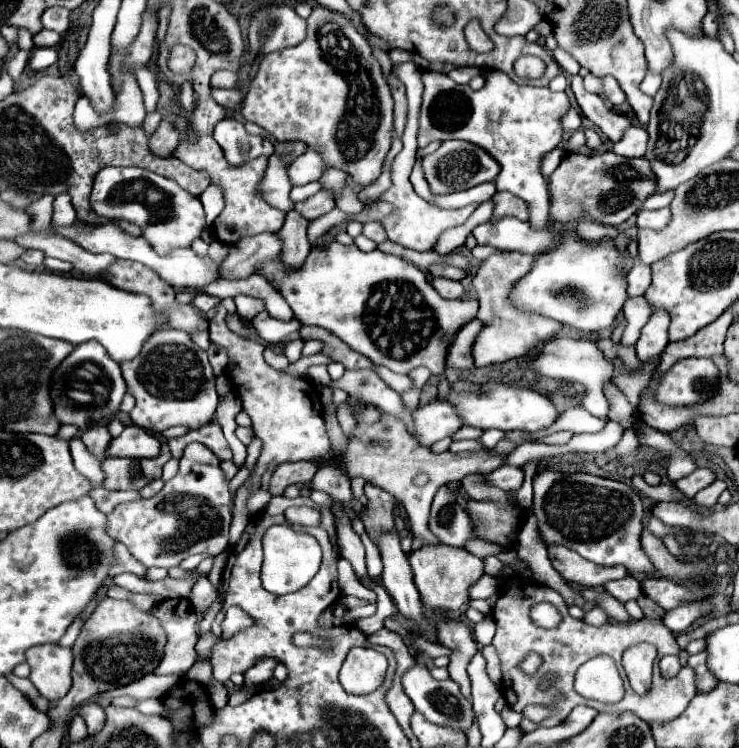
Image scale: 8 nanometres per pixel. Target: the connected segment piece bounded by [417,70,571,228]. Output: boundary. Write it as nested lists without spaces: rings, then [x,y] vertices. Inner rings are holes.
[[[425,70],[421,74],[421,80],[425,84],[423,90],[423,106],[421,106],[421,118],[419,118],[419,134],[417,144],[419,150],[425,148],[429,142],[437,140],[467,140],[481,148],[485,148],[489,154],[495,154],[497,162],[501,164],[501,174],[495,178],[497,192],[511,192],[519,198],[523,198],[529,206],[529,223],[533,228],[545,228],[547,216],[549,216],[549,192],[545,178],[541,174],[541,158],[559,146],[563,140],[563,126],[561,118],[569,110],[569,98],[565,92],[551,92],[549,88],[537,88],[537,86],[519,86],[515,84],[507,74],[501,70],[489,72],[485,78],[485,86],[481,90],[471,90],[469,86],[461,86],[453,82],[447,74]]]

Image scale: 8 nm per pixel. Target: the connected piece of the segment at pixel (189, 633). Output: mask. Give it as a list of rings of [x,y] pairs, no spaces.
[[[169,598],[151,608],[151,614],[159,618],[165,634],[165,656],[155,668],[155,674],[175,674],[183,678],[195,664],[195,642],[199,616],[187,598]]]

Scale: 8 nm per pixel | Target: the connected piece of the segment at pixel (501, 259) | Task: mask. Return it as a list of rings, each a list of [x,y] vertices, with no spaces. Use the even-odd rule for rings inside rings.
[[[495,252],[491,254],[477,270],[473,278],[473,288],[477,292],[477,298],[481,302],[477,318],[483,322],[483,328],[479,336],[473,342],[471,354],[475,360],[477,368],[491,366],[491,364],[501,364],[511,358],[519,358],[529,354],[531,350],[539,348],[541,344],[553,340],[557,332],[563,328],[561,322],[549,320],[549,318],[539,318],[537,314],[519,314],[515,306],[511,306],[509,292],[511,286],[531,270],[535,256],[533,254],[523,254],[523,252]]]

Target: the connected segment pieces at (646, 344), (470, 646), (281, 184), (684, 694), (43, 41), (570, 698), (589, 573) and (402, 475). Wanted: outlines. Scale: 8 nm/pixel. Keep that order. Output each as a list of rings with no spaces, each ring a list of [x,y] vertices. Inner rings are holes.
[[[657,310],[649,318],[649,322],[641,330],[641,338],[637,342],[637,356],[641,362],[655,362],[659,354],[665,350],[669,344],[667,340],[667,328],[669,328],[671,316],[667,310]]]
[[[455,620],[439,622],[437,630],[439,630],[437,640],[443,646],[453,648],[451,662],[449,662],[449,674],[461,686],[463,696],[471,698],[471,680],[467,674],[467,666],[469,666],[471,658],[477,654],[477,644],[473,640],[473,634],[465,624],[455,622]]]
[[[275,154],[269,158],[267,174],[261,182],[261,194],[265,202],[271,202],[271,206],[289,212],[293,210],[293,202],[289,198],[291,182],[287,178],[287,166],[283,164],[281,158],[275,158]]]
[[[655,662],[655,666],[653,666],[653,690],[651,690],[651,694],[645,694],[644,696],[637,696],[635,690],[629,686],[628,678],[626,673],[623,672],[623,668],[619,668],[619,672],[624,681],[625,694],[621,701],[611,707],[611,713],[631,711],[648,723],[669,722],[669,720],[675,720],[675,718],[680,716],[697,694],[695,672],[694,670],[689,670],[689,666],[681,668],[675,678],[665,678],[659,672],[659,666]]]
[[[41,30],[41,32],[37,32],[35,34],[35,46],[37,48],[41,48],[41,46],[55,46],[57,42],[59,42],[59,34],[55,32],[55,30]]]
[[[519,576],[505,578],[503,588],[501,588],[501,596],[499,596],[499,600],[495,604],[495,610],[493,610],[493,618],[497,622],[497,634],[493,638],[493,646],[495,646],[497,654],[499,654],[501,672],[503,672],[503,682],[499,684],[499,690],[501,690],[503,698],[507,700],[507,706],[511,710],[515,710],[515,712],[523,712],[523,708],[527,704],[551,704],[551,706],[557,708],[557,714],[553,718],[549,718],[549,720],[543,720],[541,724],[533,724],[531,720],[523,718],[521,720],[521,730],[523,732],[531,732],[531,730],[537,730],[541,726],[543,728],[557,726],[557,724],[561,724],[569,716],[569,712],[575,706],[587,704],[585,698],[579,698],[579,694],[575,694],[575,690],[571,690],[571,682],[575,678],[575,670],[583,662],[587,662],[587,658],[595,658],[595,654],[611,654],[611,658],[615,658],[615,662],[619,662],[619,666],[621,666],[623,652],[629,646],[635,646],[635,644],[641,644],[641,642],[653,644],[657,648],[657,658],[681,652],[673,632],[663,622],[647,620],[647,618],[643,617],[643,620],[639,620],[639,622],[607,624],[603,628],[593,628],[593,626],[585,624],[583,620],[575,620],[569,614],[567,604],[565,604],[565,600],[561,598],[559,592],[555,592],[549,586],[543,586],[543,584],[537,584],[537,582],[519,578]],[[533,598],[539,598],[539,600],[555,604],[557,610],[563,614],[563,622],[557,628],[553,628],[553,630],[545,630],[545,628],[535,626],[531,622],[531,618],[529,618],[529,608],[533,606]],[[525,652],[537,652],[541,656],[541,660],[543,660],[543,664],[539,666],[539,670],[533,676],[529,676],[529,674],[519,670],[519,664],[523,662]],[[539,672],[559,672],[559,680],[549,690],[541,692],[537,688]]]
[[[549,546],[549,560],[553,568],[567,580],[579,586],[595,588],[595,586],[605,586],[609,580],[619,580],[627,574],[623,566],[613,566],[613,568],[603,568],[595,566],[593,562],[581,560],[581,556],[573,550],[567,550],[565,546]]]
[[[381,414],[381,420],[371,426],[357,426],[353,436],[349,438],[347,454],[341,458],[343,468],[351,478],[363,476],[367,482],[373,482],[387,492],[391,492],[407,510],[409,524],[413,532],[413,548],[423,546],[439,546],[435,534],[431,534],[427,522],[429,522],[429,510],[431,500],[439,486],[461,480],[467,474],[473,472],[491,472],[505,464],[505,456],[491,454],[489,450],[479,452],[463,452],[463,454],[433,454],[429,448],[423,448],[411,438],[403,426],[403,422],[391,414]]]

